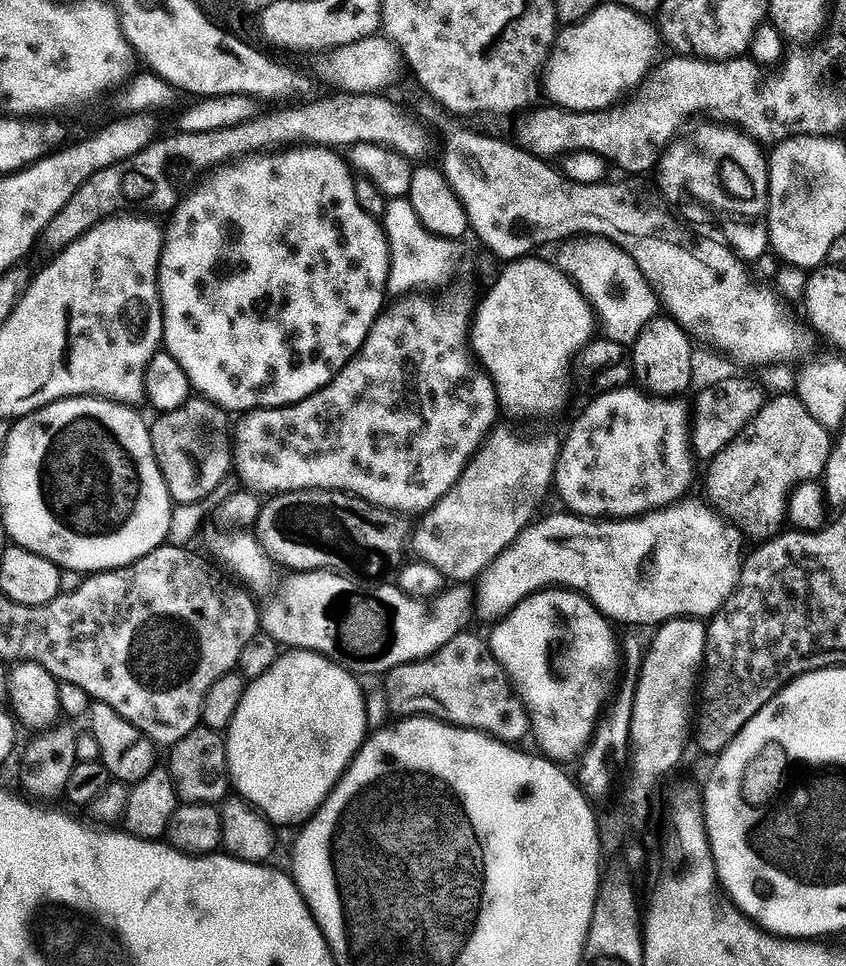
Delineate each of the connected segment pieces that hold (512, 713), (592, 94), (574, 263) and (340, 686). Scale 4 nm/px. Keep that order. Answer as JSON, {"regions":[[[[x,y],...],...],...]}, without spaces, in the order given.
{"regions":[[[[461,634],[442,650],[415,664],[403,664],[387,673],[388,711],[396,718],[431,718],[454,728],[483,732],[509,746],[527,737],[530,717],[520,703],[504,667],[497,662],[487,639]]],[[[601,3],[590,18],[575,26],[565,27],[559,33],[558,43],[542,69],[542,88],[544,80],[544,88],[552,99],[549,101],[555,107],[564,108],[567,112],[600,112],[604,108],[611,108],[629,90],[639,88],[649,75],[656,40],[658,44],[657,29],[653,25],[651,28],[643,15],[616,4]]],[[[596,238],[591,242],[593,244],[565,250],[563,271],[576,281],[577,288],[591,304],[593,313],[602,323],[602,332],[604,328],[603,335],[620,345],[631,346],[646,325],[657,319],[656,291],[648,285],[634,258],[627,256],[620,248],[606,246],[603,239]]],[[[288,650],[281,655],[279,660],[262,674],[262,678],[251,681],[244,689],[244,697],[238,706],[238,714],[232,720],[226,733],[226,743],[228,745],[228,774],[235,791],[243,799],[247,800],[252,807],[257,808],[263,816],[267,816],[273,825],[297,824],[303,825],[312,819],[325,800],[339,784],[340,779],[348,771],[356,755],[364,747],[364,741],[369,735],[370,729],[367,724],[367,706],[365,704],[366,692],[360,689],[361,681],[347,668],[341,668],[335,660],[329,660],[327,656],[322,656],[318,652],[301,652],[299,650]]]]}

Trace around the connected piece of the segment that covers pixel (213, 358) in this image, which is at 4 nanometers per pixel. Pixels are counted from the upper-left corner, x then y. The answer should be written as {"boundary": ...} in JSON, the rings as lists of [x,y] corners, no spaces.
{"boundary":[[[288,146],[283,150],[256,150],[251,154],[245,154],[239,158],[233,159],[231,162],[219,165],[211,174],[205,175],[202,180],[204,184],[198,185],[197,188],[177,206],[176,213],[173,214],[172,221],[169,222],[168,228],[166,224],[166,231],[164,232],[164,249],[162,250],[162,258],[160,259],[160,301],[164,307],[163,347],[178,362],[178,366],[182,366],[182,370],[186,370],[186,378],[191,382],[193,389],[195,389],[199,395],[201,392],[210,403],[217,404],[215,406],[217,409],[223,410],[229,414],[247,414],[250,412],[257,412],[260,408],[284,408],[287,404],[297,404],[305,400],[310,394],[322,390],[346,367],[350,360],[356,359],[360,347],[366,342],[366,338],[374,326],[374,322],[380,317],[380,313],[383,312],[386,307],[389,272],[388,237],[385,236],[381,221],[377,219],[377,217],[368,214],[366,210],[358,204],[358,197],[355,194],[356,181],[354,179],[353,169],[346,163],[345,157],[343,160],[339,154],[341,154],[339,151],[333,150],[331,147],[321,146]]]}

